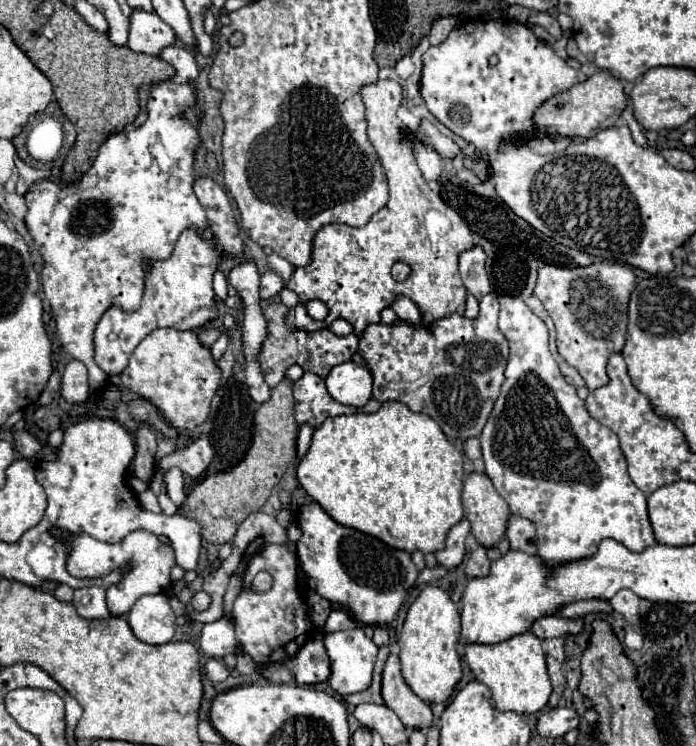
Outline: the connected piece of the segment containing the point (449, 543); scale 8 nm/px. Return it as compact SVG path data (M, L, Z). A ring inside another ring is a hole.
M462 519L460 523L456 523L448 535L446 535L446 547L442 551L436 553L436 559L442 567L446 569L454 569L462 563L464 559L464 553L466 553L466 537L470 533L470 521L468 519Z

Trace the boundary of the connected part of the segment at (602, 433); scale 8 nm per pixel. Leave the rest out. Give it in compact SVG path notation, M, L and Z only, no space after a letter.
M500 297L498 327L510 343L510 357L500 397L496 399L480 435L482 459L486 463L486 475L496 491L506 499L510 511L536 525L538 555L548 565L558 565L594 555L598 543L606 537L626 545L630 551L642 551L656 543L648 521L646 495L632 483L626 471L618 437L588 415L576 389L562 379L558 363L548 349L548 329L544 321L538 319L520 299Z

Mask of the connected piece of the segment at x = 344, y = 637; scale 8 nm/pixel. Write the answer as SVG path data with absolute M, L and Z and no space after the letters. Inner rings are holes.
M356 627L350 631L328 633L324 637L324 645L326 645L328 657L332 663L332 675L328 679L328 685L342 697L366 691L372 683L372 671L374 671L374 663L376 663L376 655L378 655L378 645L372 643L370 637L366 637L362 627Z

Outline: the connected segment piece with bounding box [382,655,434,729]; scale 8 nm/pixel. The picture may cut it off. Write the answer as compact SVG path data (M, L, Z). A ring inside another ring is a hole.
M390 655L382 673L382 697L386 707L390 707L406 727L426 729L432 725L434 717L430 705L418 699L400 675L398 655Z

